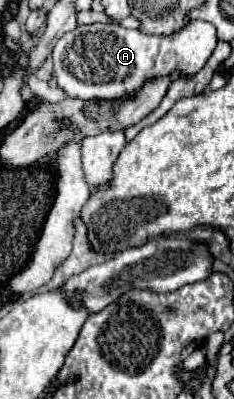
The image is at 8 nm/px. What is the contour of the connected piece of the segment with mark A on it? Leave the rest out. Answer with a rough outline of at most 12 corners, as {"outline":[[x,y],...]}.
{"outline":[[118,24],[66,32],[54,78],[82,100],[192,76],[216,28],[146,36]]}

